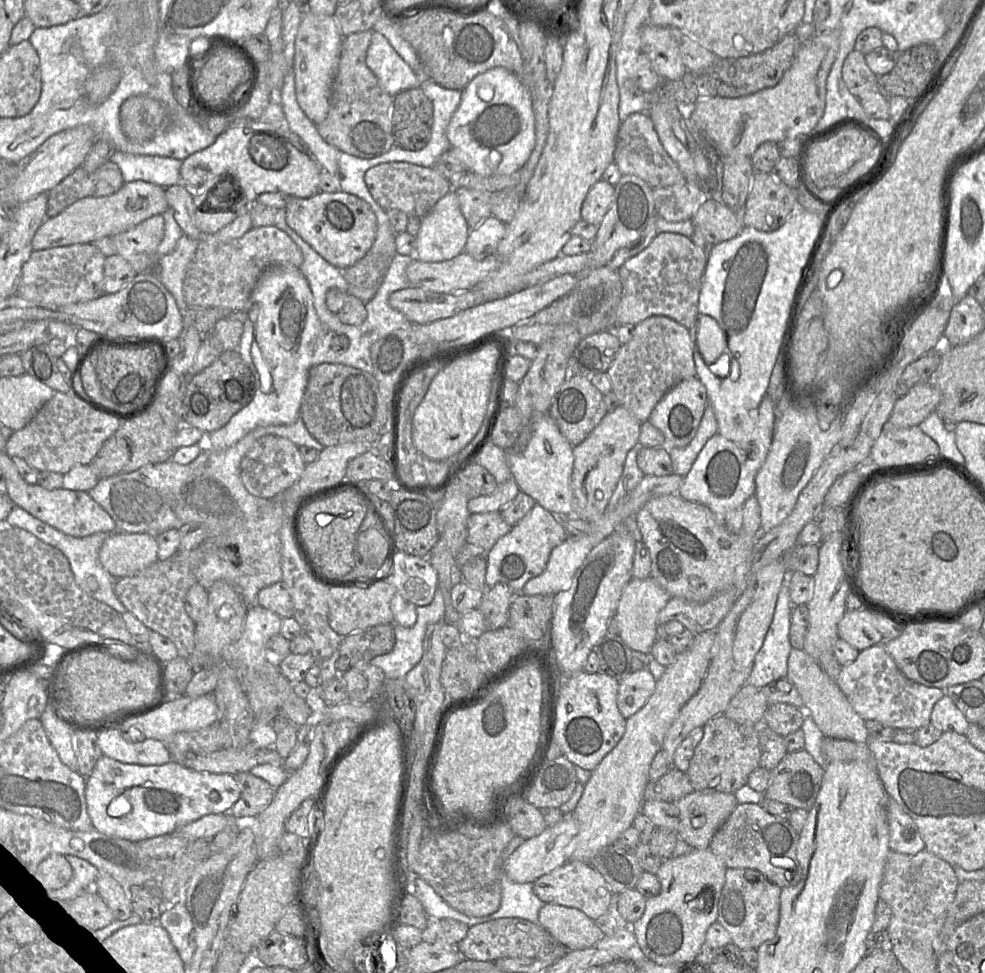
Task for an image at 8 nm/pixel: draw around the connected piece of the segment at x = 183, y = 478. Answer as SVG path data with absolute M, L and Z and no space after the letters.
M300 415L292 424L258 427L227 449L201 451L186 465L177 464L170 459L145 465L133 472L100 479L87 493L111 516L119 532L158 534L169 529L179 529L189 523L204 525L206 539L201 543L204 556L194 570L197 582L209 589L216 581L225 581L239 591L250 607L256 604L260 590L283 579L279 537L280 528L284 523L283 494L277 494L273 498L253 496L243 485L240 475L240 464L245 454L260 438L267 435L284 437L298 447L307 446L318 452L325 448L310 434Z

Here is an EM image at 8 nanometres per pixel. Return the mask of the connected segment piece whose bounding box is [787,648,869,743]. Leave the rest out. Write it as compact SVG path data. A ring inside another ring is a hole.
M791 648L787 676L797 687L803 699L804 711L812 717L825 736L858 743L868 742L866 721L854 711L836 681L832 680L818 662L804 650Z

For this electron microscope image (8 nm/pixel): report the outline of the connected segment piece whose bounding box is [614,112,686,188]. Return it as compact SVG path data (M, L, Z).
M633 113L620 124L614 151L614 162L623 175L638 176L653 188L686 184L686 179L677 164L665 151L647 113Z

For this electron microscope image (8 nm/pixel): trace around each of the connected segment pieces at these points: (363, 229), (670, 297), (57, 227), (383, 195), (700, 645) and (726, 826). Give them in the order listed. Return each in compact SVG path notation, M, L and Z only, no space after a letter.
M342 191L319 192L308 199L289 197L286 223L323 259L341 270L363 258L376 239L377 221L369 205Z
M659 233L641 253L618 268L623 284L621 300L614 312L614 325L636 326L651 316L668 317L690 328L698 315L699 292L707 261L690 238L677 233Z
M141 180L124 182L120 190L110 196L80 199L57 216L46 218L34 235L32 247L36 251L74 244L91 244L126 231L154 215L162 214L168 208L164 187Z
M384 163L369 169L364 176L365 184L373 199L385 210L399 210L408 217L422 218L447 193L454 190L446 178L434 168L409 163Z
M715 631L695 634L692 647L677 654L674 663L666 667L656 683L655 692L637 713L627 719L625 733L618 744L592 771L574 810L579 832L573 841L569 861L590 864L603 848L619 840L622 833L633 825L644 802L651 763L662 749L664 737L681 709L699 691L714 657L715 641Z
M738 803L712 837L709 849L727 868L757 870L782 889L797 885L802 878L802 869L797 859L798 838L799 834L788 820L770 814L761 804Z

